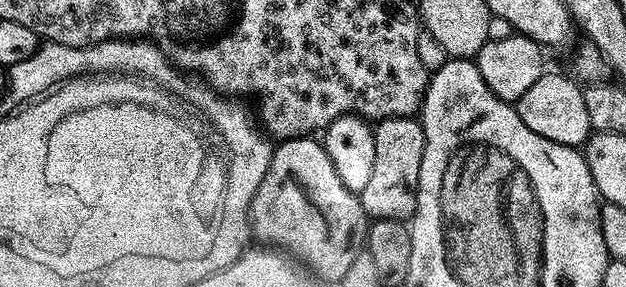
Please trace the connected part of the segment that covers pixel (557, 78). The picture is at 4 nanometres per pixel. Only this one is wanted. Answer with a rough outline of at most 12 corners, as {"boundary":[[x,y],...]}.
{"boundary":[[545,71],[515,107],[542,139],[580,147],[594,130],[584,89]]}

